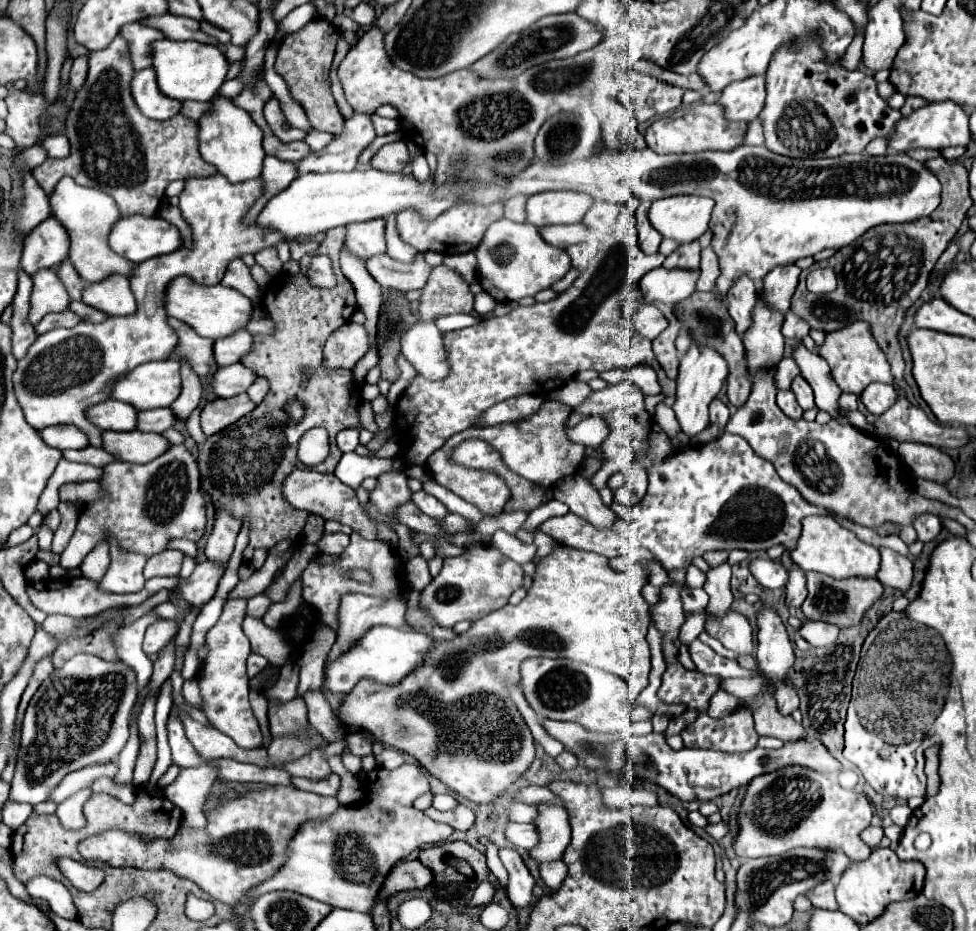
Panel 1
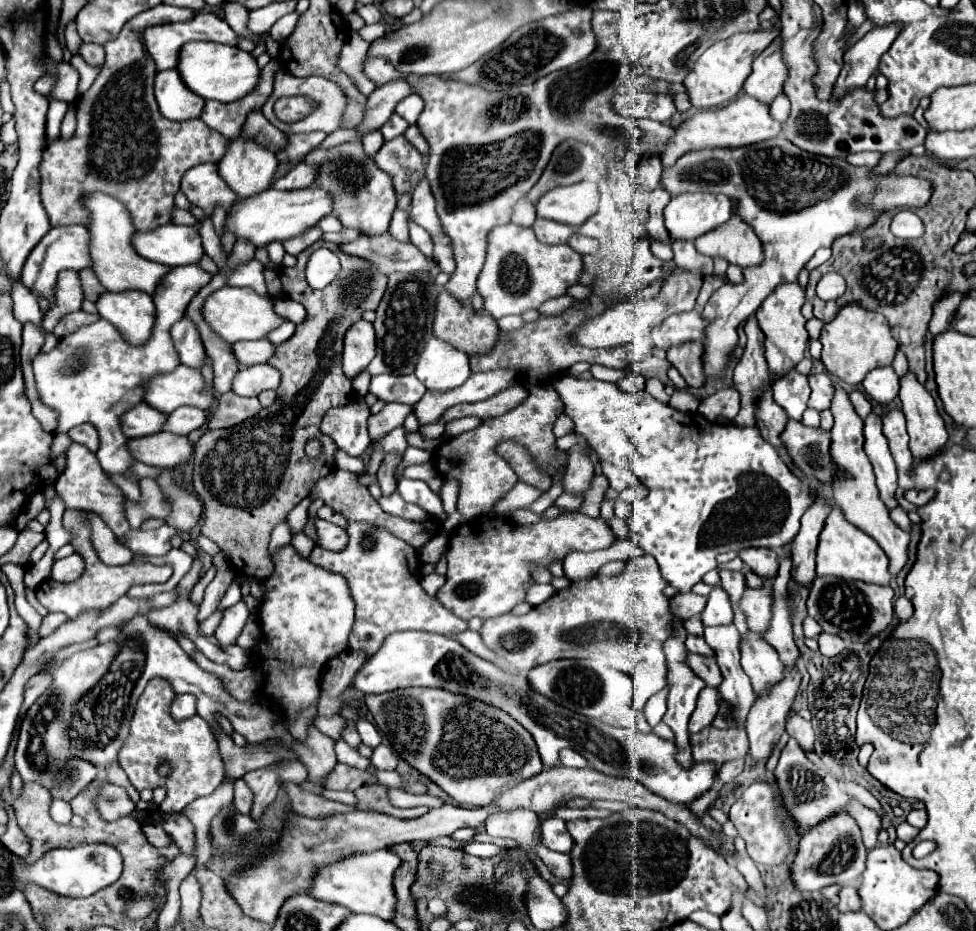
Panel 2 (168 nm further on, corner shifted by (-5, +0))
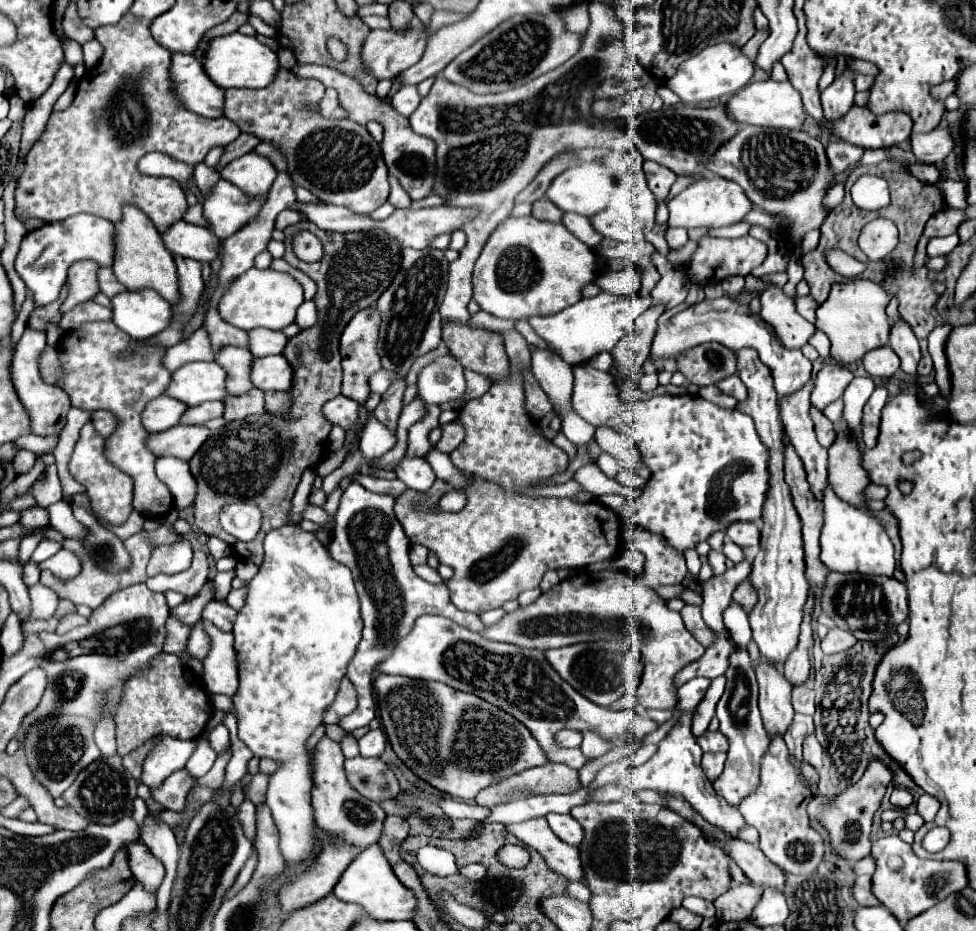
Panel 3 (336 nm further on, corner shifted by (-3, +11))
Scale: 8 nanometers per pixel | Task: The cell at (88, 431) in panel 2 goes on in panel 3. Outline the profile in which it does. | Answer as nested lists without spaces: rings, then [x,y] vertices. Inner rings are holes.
[[[96,411],[96,413],[92,413],[92,423],[94,423],[96,431],[98,431],[102,437],[112,435],[114,429],[118,427],[118,419],[116,419],[110,411]]]

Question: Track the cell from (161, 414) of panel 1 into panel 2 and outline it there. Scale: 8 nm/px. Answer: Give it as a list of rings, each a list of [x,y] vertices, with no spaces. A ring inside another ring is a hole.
[[[192,406],[176,408],[172,414],[168,414],[168,422],[164,422],[164,430],[172,434],[190,434],[192,430],[206,424],[206,412]]]

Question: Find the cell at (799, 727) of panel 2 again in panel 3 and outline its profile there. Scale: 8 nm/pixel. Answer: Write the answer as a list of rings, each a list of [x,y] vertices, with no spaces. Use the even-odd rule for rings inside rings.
[[[814,735],[806,737],[804,741],[804,761],[810,763],[816,771],[820,771],[822,767],[822,745],[816,741]]]

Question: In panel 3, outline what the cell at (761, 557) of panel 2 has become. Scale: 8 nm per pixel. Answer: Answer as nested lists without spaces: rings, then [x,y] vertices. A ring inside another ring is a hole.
[[[734,523],[726,535],[740,547],[758,547],[758,525],[756,523]]]

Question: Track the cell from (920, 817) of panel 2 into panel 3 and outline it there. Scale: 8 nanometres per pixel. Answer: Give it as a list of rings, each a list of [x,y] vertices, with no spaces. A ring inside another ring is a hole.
[[[924,793],[918,799],[918,813],[924,817],[924,821],[932,821],[936,817],[938,809],[940,809],[940,801],[936,797],[932,797],[932,795]]]

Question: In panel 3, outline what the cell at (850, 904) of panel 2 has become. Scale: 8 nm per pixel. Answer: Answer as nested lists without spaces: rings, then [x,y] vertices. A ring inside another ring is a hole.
[[[860,875],[860,877],[856,879],[854,895],[856,895],[856,899],[858,899],[860,905],[868,905],[868,907],[878,905],[878,901],[876,901],[876,897],[874,897],[874,893],[872,893],[872,877],[870,877],[870,875]]]

